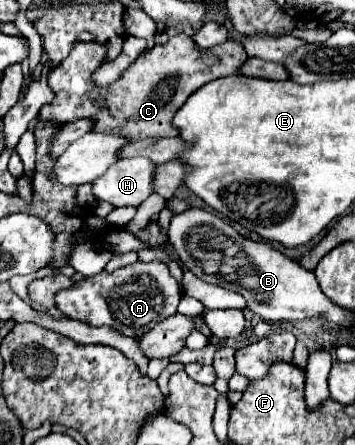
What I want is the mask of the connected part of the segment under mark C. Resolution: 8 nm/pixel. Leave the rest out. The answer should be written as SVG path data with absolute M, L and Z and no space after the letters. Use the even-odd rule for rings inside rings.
M175 34L169 38L169 42L155 44L145 54L137 56L137 60L121 74L117 82L107 88L99 88L93 84L91 76L97 66L105 64L105 46L75 44L69 58L59 62L59 66L49 72L47 82L55 98L41 108L39 116L43 122L53 122L55 126L81 118L93 118L93 132L117 134L119 130L119 134L129 138L129 142L143 138L171 138L177 136L171 120L183 102L205 82L239 74L245 60L247 54L235 40L201 50L187 34Z

